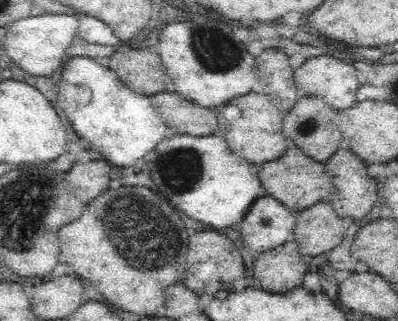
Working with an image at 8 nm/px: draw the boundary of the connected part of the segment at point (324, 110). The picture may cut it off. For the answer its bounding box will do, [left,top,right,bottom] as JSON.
[282,95,339,163]

